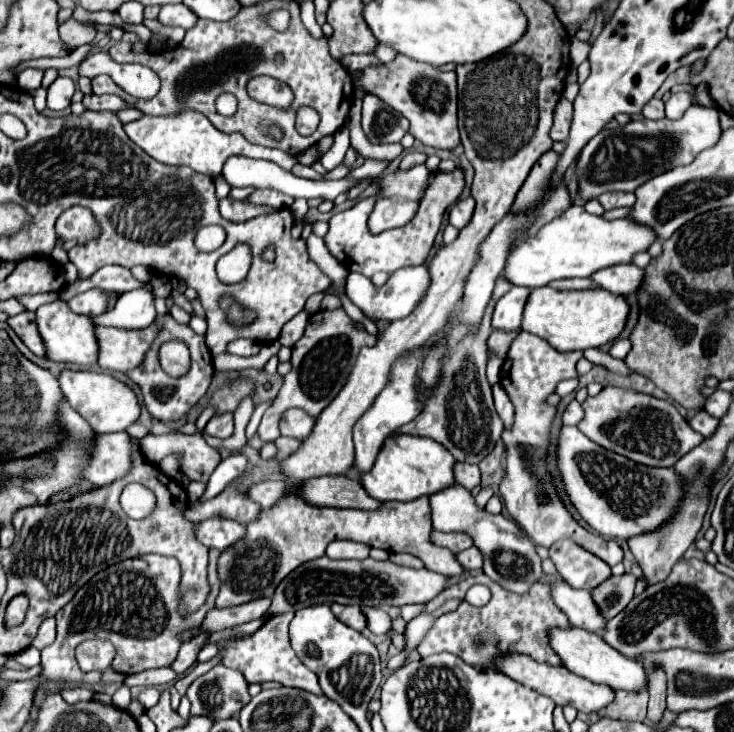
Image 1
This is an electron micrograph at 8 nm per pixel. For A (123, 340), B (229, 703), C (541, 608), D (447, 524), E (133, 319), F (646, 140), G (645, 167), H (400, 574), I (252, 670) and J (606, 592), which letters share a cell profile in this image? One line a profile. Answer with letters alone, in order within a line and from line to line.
A
B
C
D
E
F G
H
I
J

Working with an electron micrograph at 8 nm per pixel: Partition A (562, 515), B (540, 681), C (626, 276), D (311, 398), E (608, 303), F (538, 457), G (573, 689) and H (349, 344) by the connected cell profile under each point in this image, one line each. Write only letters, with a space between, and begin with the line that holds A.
A F
B G
C
D H
E

